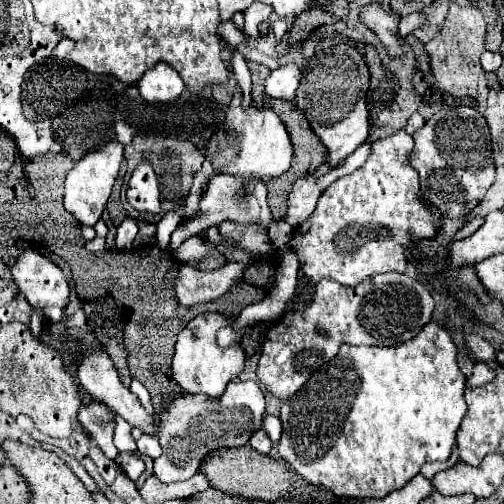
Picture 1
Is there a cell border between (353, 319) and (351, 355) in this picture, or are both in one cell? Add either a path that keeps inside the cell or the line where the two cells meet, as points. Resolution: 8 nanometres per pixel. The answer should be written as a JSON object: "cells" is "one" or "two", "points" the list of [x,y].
{"cells":"two","points":[[305,384],[312,377],[312,374],[315,374],[323,365],[331,362],[338,355],[340,348],[344,344],[394,347],[407,341]]}

